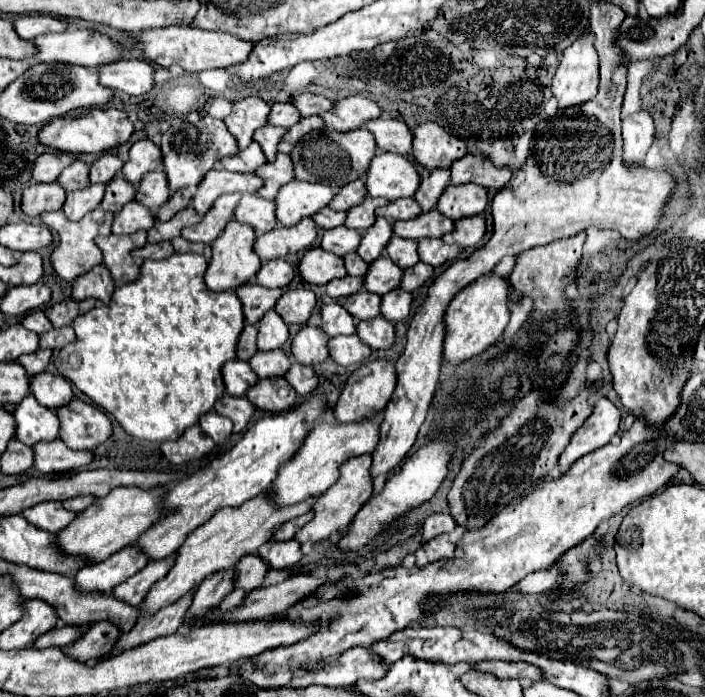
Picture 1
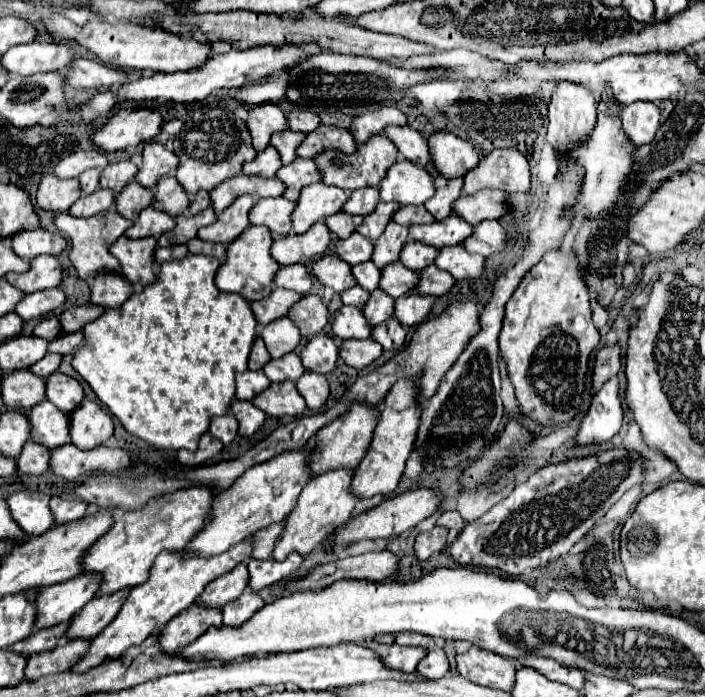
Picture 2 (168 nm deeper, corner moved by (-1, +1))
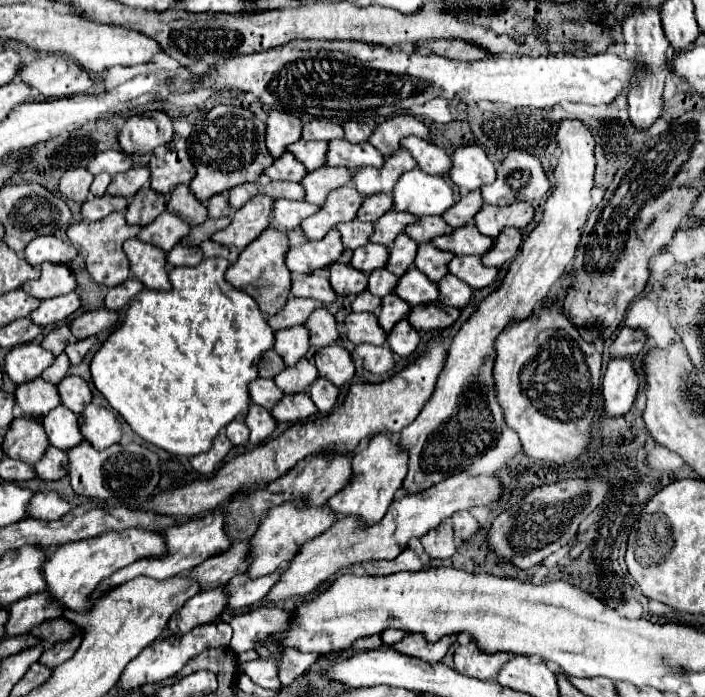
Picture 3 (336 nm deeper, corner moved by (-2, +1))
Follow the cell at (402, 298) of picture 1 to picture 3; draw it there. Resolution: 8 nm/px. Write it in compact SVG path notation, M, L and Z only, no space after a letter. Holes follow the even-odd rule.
M435 302L435 304L413 306L407 320L411 322L411 326L415 330L431 332L431 330L449 328L459 318L459 314L461 314L459 308L451 308L451 306L445 306L441 302Z

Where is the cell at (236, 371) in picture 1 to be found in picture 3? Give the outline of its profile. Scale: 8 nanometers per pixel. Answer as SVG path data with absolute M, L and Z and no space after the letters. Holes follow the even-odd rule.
M257 378L255 382L251 382L249 392L251 392L251 400L253 400L255 404L259 404L259 406L263 406L263 408L269 408L269 410L271 410L271 408L281 400L281 396L283 396L283 392L275 386L275 382L273 382L273 380L265 380L265 378Z

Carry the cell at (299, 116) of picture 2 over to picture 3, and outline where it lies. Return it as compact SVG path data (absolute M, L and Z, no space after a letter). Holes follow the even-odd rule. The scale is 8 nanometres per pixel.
M313 118L309 124L303 126L303 138L305 140L337 140L343 138L345 132L341 128L341 124L331 122L327 118Z

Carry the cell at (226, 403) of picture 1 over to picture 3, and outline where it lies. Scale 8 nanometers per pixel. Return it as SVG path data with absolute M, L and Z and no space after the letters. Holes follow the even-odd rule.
M251 404L249 406L249 412L247 412L247 418L245 418L245 424L249 426L251 430L251 438L249 442L251 444L263 444L265 440L269 440L269 436L273 434L277 422L275 418L269 414L269 410L257 406L257 404Z

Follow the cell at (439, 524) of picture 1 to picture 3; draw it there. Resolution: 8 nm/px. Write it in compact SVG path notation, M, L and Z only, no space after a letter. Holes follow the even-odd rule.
M455 512L455 516L451 520L453 520L453 526L455 526L457 542L471 540L481 530L479 520L475 520L469 512Z

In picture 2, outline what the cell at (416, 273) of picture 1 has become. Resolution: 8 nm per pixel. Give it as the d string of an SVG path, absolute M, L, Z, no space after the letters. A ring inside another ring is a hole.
M434 264L424 268L422 272L418 272L418 276L420 276L420 280L418 280L418 288L416 290L420 294L430 294L430 296L446 294L456 282L448 272L436 268Z

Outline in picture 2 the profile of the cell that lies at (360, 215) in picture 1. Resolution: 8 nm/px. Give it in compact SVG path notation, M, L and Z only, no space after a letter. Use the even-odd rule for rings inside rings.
M380 202L380 204L376 206L376 210L370 212L370 216L364 216L362 224L358 224L358 232L360 232L362 236L370 238L370 240L378 238L378 236L384 232L386 224L390 222L392 214L394 214L398 208L400 208L400 204Z

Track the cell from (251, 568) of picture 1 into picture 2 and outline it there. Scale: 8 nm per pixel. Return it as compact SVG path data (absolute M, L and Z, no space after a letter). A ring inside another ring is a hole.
M242 562L242 564L238 564L238 568L230 570L226 576L220 576L218 580L210 582L200 596L200 602L204 606L222 608L226 602L238 598L244 592L248 580L250 580L250 576L246 572L246 564Z

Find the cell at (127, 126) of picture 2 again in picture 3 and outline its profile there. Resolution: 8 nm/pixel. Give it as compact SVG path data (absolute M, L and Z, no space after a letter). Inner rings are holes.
M157 112L157 120L145 114L125 120L119 132L119 144L127 154L151 154L159 146L173 140L173 122L165 112Z

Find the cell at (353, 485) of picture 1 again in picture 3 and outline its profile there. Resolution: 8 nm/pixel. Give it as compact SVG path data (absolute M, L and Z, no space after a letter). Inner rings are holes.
M281 504L271 508L271 512L265 516L265 522L259 526L257 534L251 538L251 548L247 554L247 562L249 562L247 576L261 578L261 576L273 574L277 568L285 566L307 540L323 534L333 522L335 522L335 516L325 506L305 508L297 504Z

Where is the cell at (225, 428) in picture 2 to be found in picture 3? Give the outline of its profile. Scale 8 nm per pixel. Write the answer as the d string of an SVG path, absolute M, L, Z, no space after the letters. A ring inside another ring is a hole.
M233 420L229 426L227 426L227 438L239 446L239 444L245 444L249 440L249 428L243 420Z

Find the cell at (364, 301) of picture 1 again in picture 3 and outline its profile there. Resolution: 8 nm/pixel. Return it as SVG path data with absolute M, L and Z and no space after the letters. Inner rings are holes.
M389 294L381 300L381 310L377 312L377 320L385 332L391 332L391 328L399 320L407 318L409 310L411 310L411 306L405 300L401 300L397 294Z

